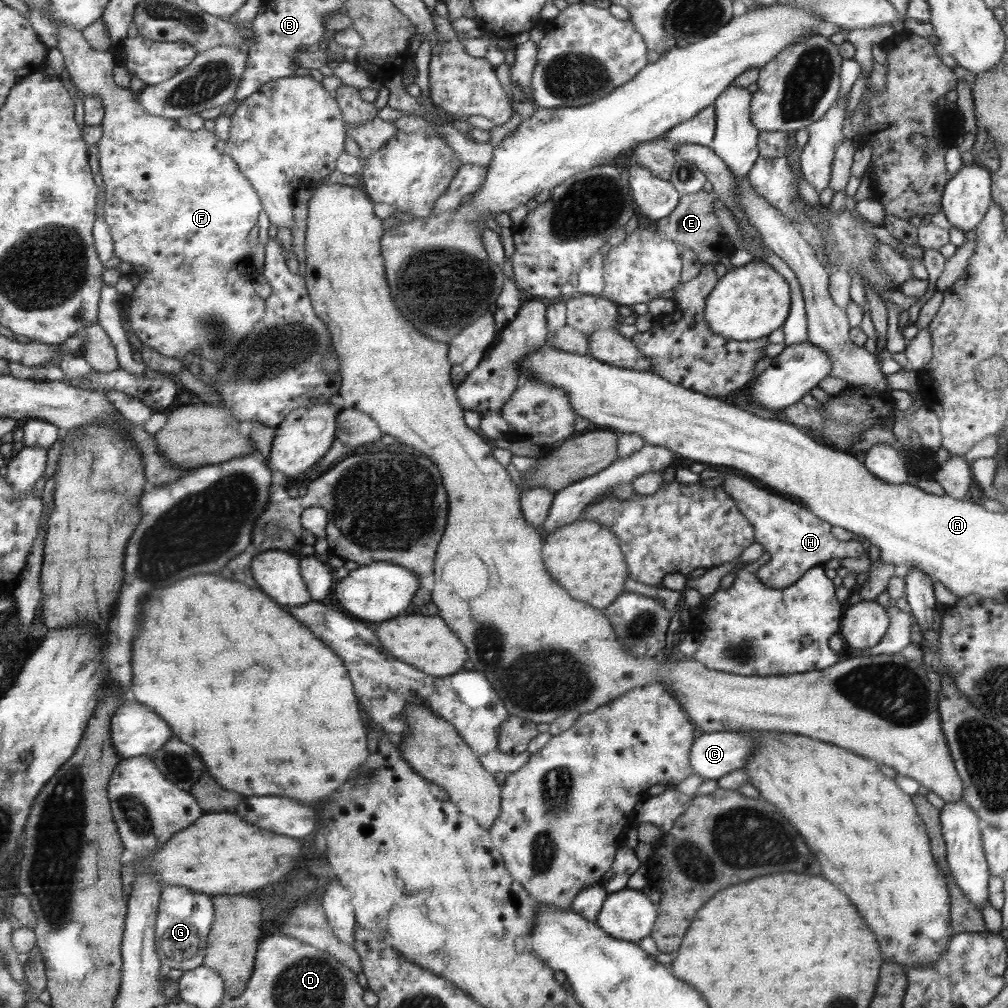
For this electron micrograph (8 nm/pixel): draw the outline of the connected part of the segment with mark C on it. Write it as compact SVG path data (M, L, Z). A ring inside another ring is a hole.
M735 731L701 732L699 739L692 743L692 774L698 774L703 781L717 781L733 770L743 769L755 746L754 738Z

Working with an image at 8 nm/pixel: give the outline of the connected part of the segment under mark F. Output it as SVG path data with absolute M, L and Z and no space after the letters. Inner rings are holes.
M61 23L61 27L59 27L59 46L57 47L64 54L66 68L72 82L85 93L85 97L89 97L89 95L99 97L103 101L103 107L105 107L105 118L102 122L103 135L97 142L99 173L105 187L104 220L113 240L113 256L131 264L133 275L137 275L141 279L141 283L135 287L133 293L125 297L120 304L120 308L123 309L123 316L120 316L120 318L125 318L121 319L122 329L124 331L126 328L131 329L142 345L150 347L151 350L153 348L163 356L180 360L187 352L194 352L196 360L204 357L215 364L219 364L219 360L225 359L225 357L229 357L229 353L235 352L235 347L242 343L247 334L252 332L254 325L266 312L264 300L259 300L255 296L255 292L251 294L251 284L249 284L251 280L245 280L246 277L241 276L243 268L247 264L252 264L251 260L247 258L247 252L249 252L247 234L253 228L253 224L257 222L257 214L261 212L262 204L259 204L260 198L257 198L257 191L238 169L234 159L230 156L225 141L219 139L212 132L208 132L204 127L199 128L199 130L185 130L185 128L178 126L177 120L147 114L143 106L139 104L136 94L129 93L128 88L119 87L114 80L118 59L110 49L105 51L96 50L85 38L84 31L75 29L71 25L65 25L65 23Z

